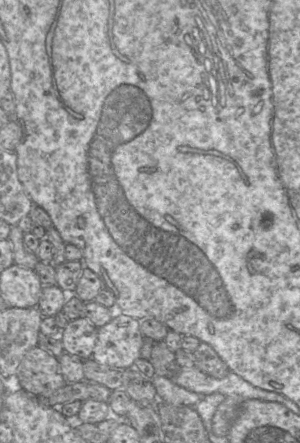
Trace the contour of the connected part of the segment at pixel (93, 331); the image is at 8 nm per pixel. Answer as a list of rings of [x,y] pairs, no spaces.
[[[84,317],[69,321],[60,332],[64,351],[81,360],[91,358],[97,341],[97,331],[98,328]]]

